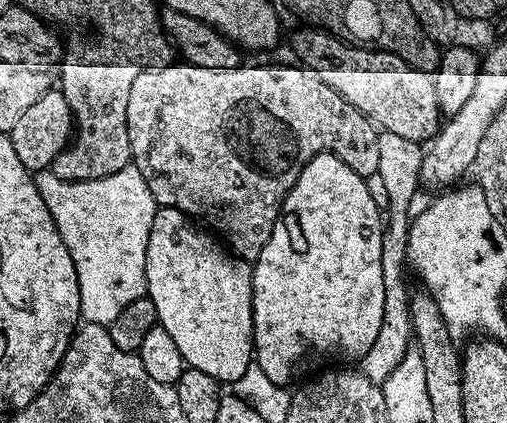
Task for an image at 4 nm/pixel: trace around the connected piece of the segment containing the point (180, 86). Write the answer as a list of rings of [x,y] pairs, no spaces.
[[[170,62],[162,68],[146,68],[135,78],[127,98],[127,138],[131,138],[132,167],[143,174],[147,190],[160,207],[174,208],[186,218],[210,224],[205,226],[228,245],[232,255],[256,262],[263,246],[267,246],[267,238],[271,238],[271,230],[275,230],[281,203],[311,157],[329,152],[351,166],[355,174],[376,177],[379,129],[310,68],[292,68],[289,64],[245,67],[211,70]]]

